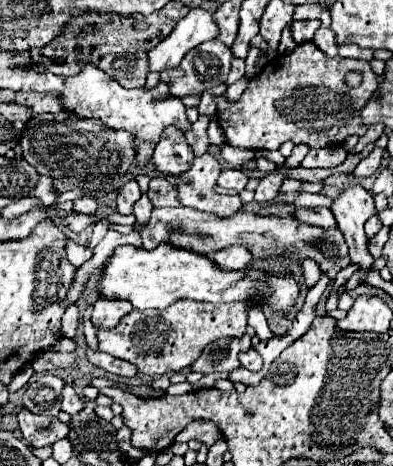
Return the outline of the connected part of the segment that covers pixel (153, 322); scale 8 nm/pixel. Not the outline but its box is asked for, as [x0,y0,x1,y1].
[94,300,248,376]

